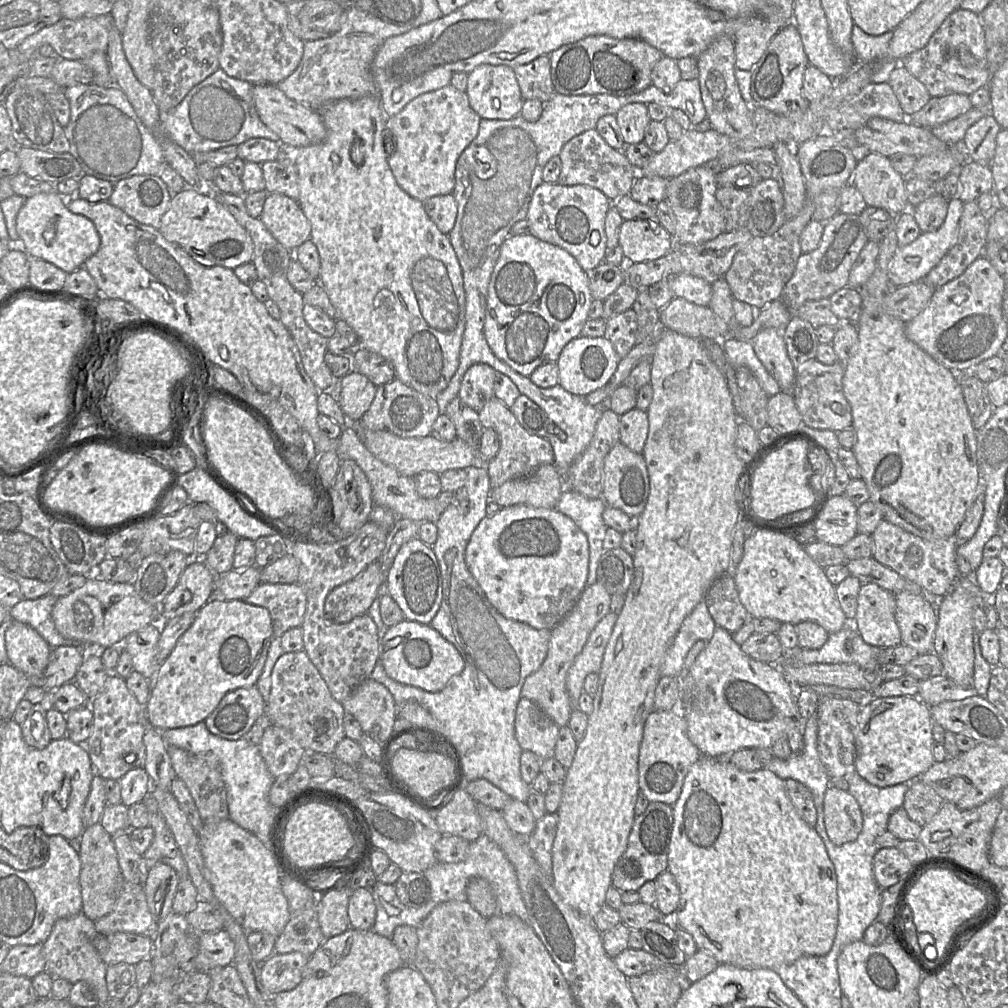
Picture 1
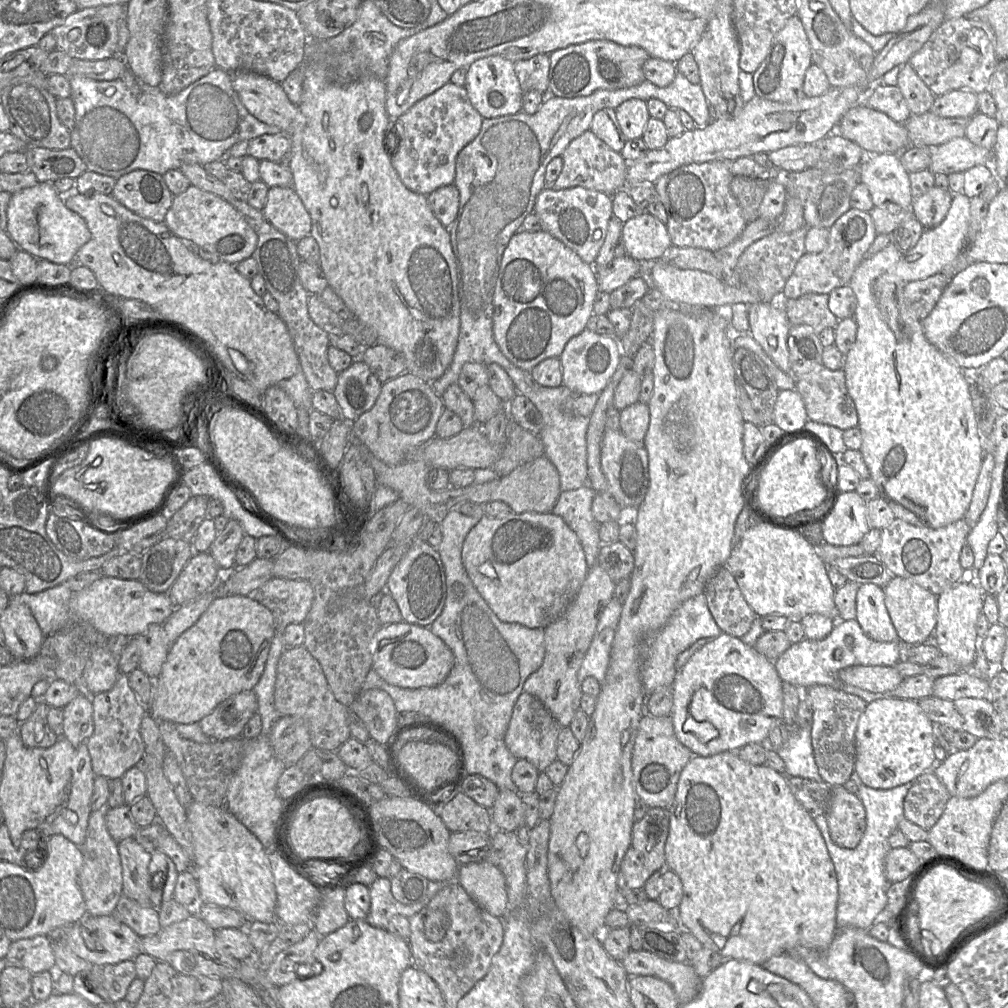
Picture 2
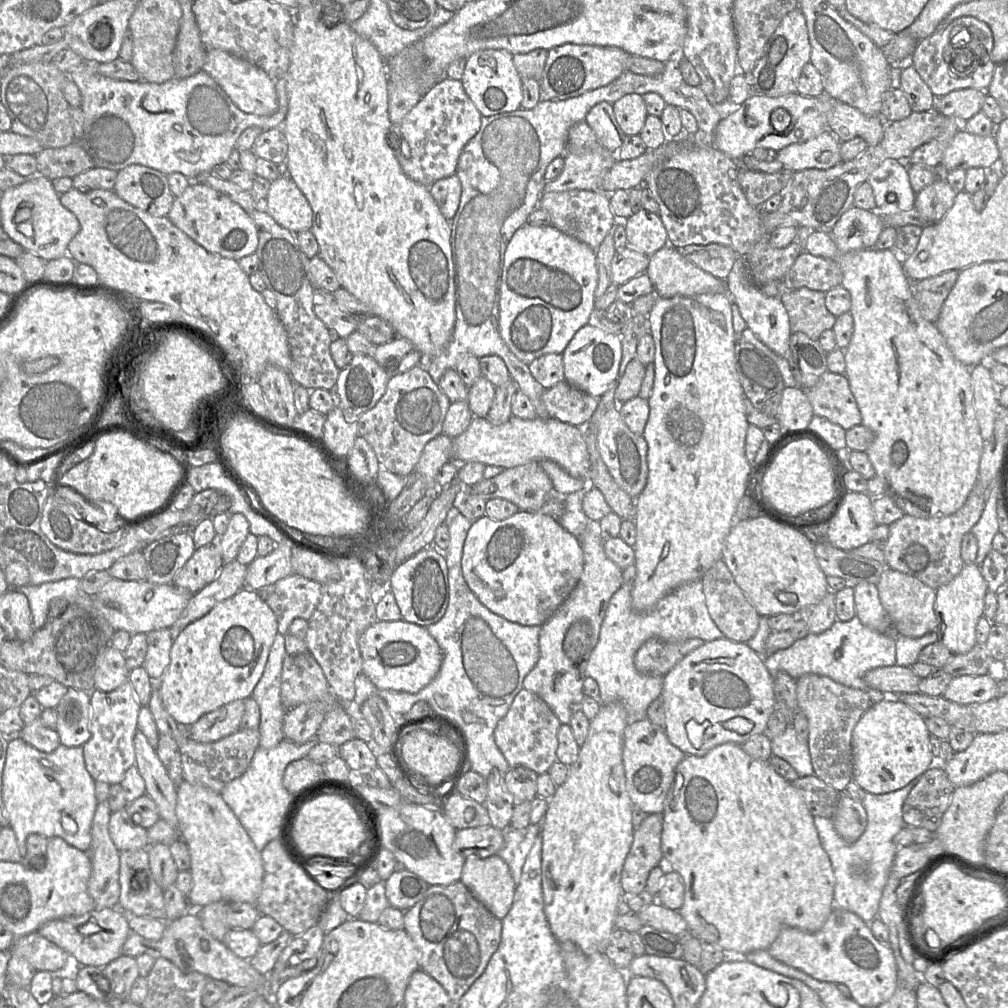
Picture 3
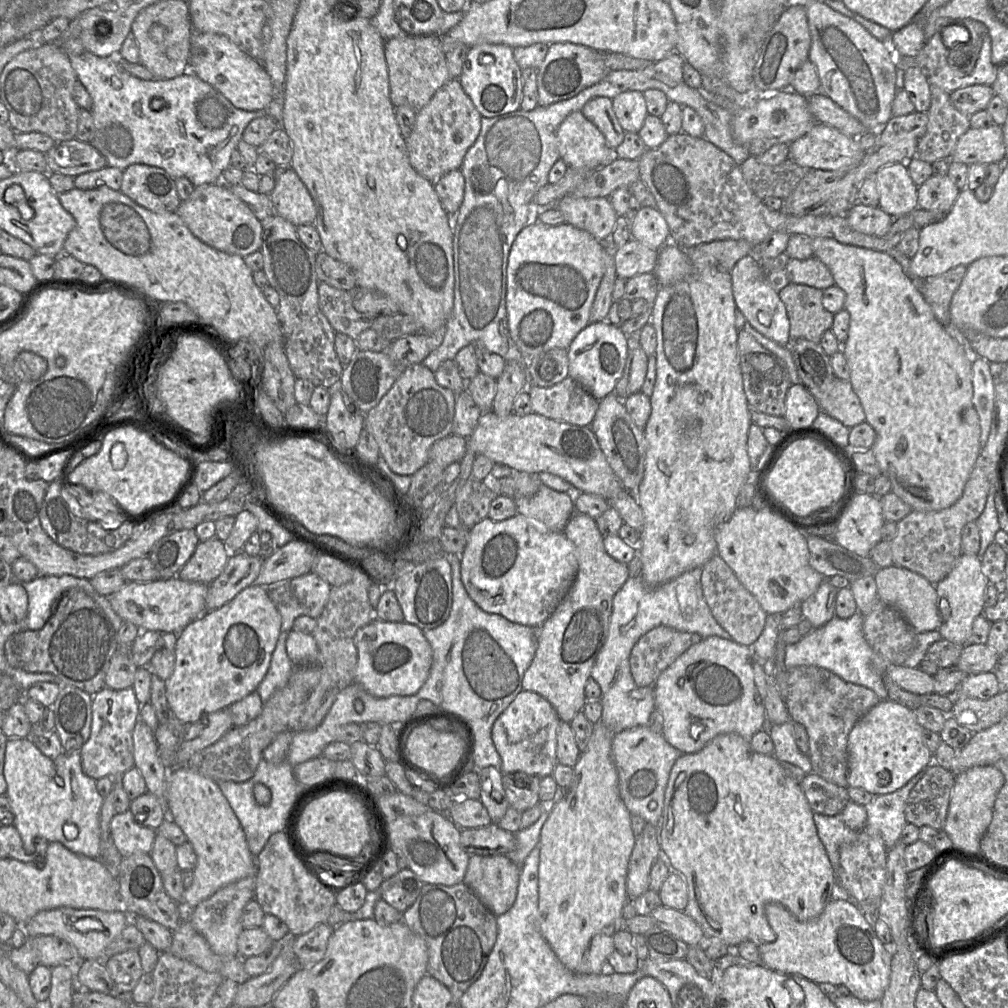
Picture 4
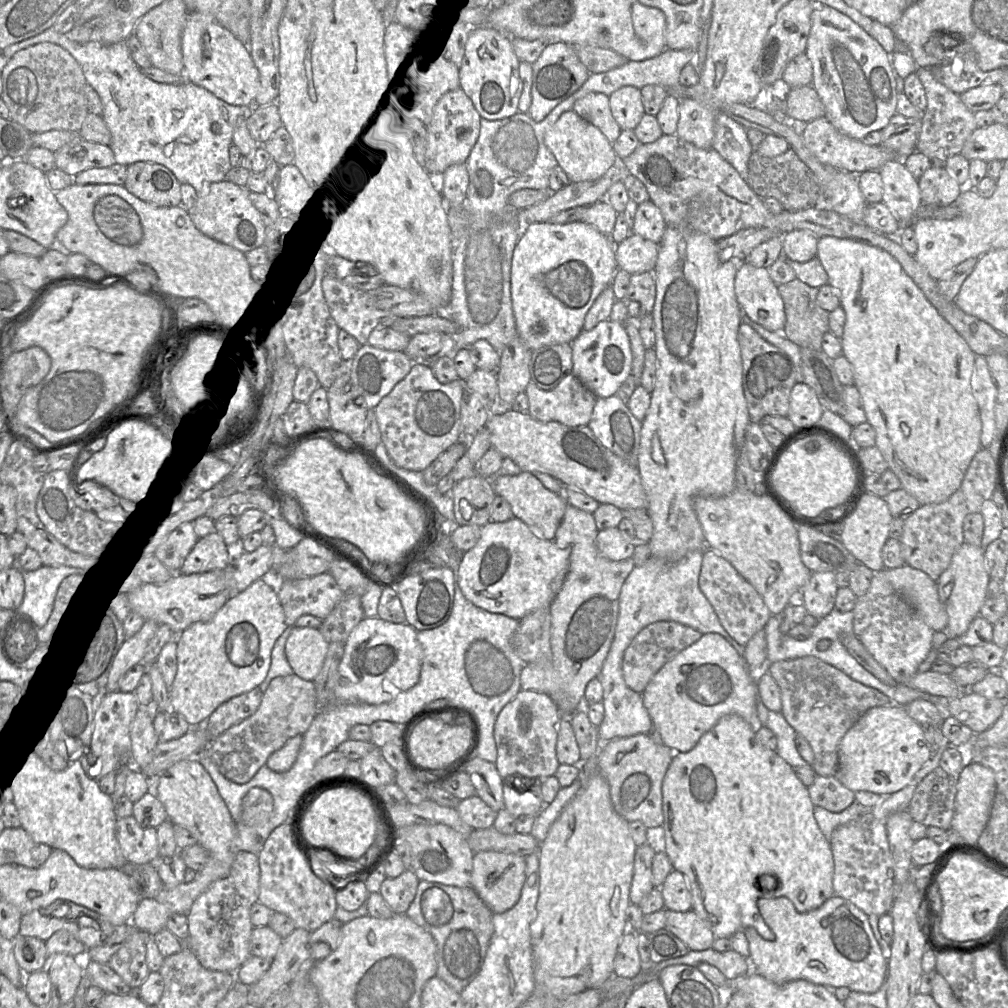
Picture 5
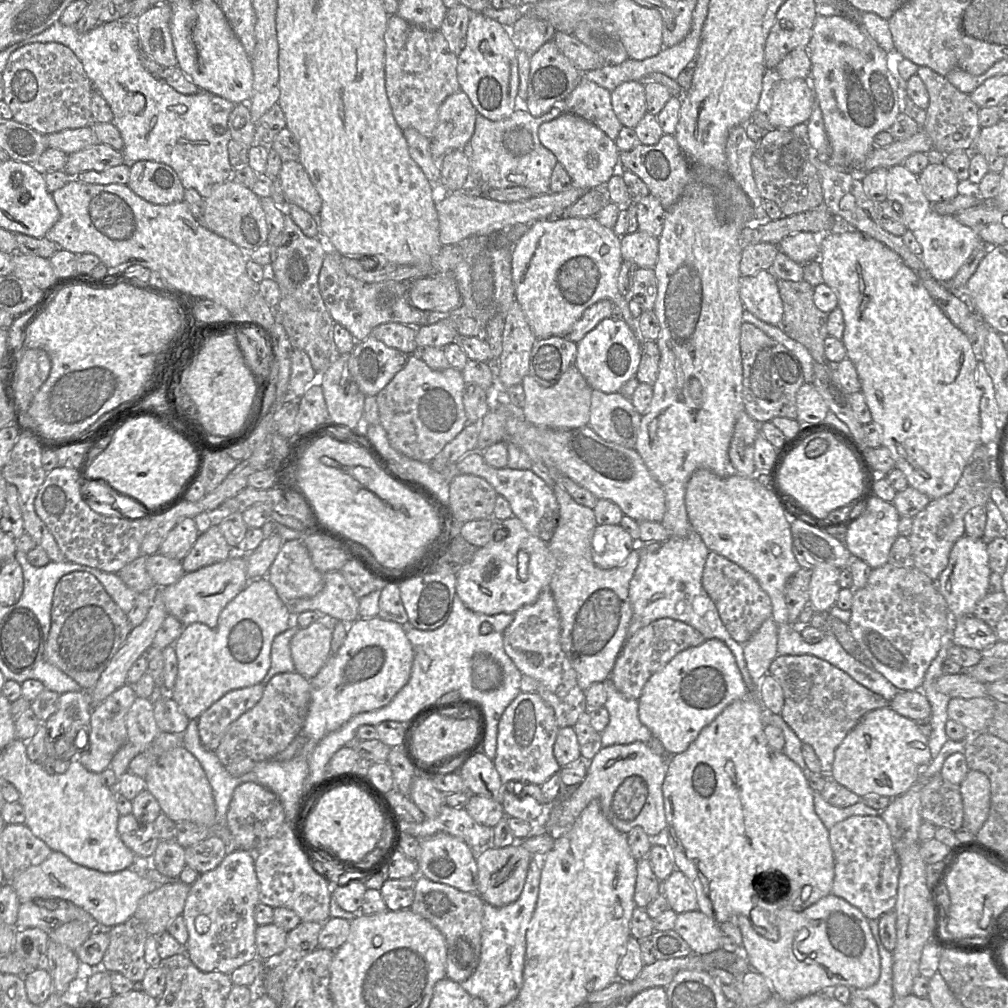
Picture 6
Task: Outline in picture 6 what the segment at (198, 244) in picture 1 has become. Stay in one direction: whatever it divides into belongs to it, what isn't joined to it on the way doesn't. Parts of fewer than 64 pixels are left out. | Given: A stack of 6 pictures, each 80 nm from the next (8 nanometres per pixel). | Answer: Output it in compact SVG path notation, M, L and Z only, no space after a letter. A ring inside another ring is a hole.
M231 178L211 188L211 194L205 198L204 212L199 222L208 230L230 240L246 253L267 243L268 228L260 198L251 189Z

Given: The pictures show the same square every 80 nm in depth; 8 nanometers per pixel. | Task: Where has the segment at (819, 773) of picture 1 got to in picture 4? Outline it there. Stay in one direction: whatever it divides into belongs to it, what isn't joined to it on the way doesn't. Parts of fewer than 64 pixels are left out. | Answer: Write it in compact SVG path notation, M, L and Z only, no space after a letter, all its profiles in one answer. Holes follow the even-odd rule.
M787 721L781 725L766 725L774 743L774 757L779 762L786 762L800 767L806 774L812 773L812 765L808 756L797 747L794 738L794 723Z

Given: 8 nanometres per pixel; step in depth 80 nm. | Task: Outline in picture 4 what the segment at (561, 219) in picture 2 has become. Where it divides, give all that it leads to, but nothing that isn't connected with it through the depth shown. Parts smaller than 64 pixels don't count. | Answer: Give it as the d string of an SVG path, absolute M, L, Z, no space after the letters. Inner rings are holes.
M566 195L551 206L556 206L562 212L565 223L589 232L600 242L610 241L618 215L613 209L609 197L584 198Z

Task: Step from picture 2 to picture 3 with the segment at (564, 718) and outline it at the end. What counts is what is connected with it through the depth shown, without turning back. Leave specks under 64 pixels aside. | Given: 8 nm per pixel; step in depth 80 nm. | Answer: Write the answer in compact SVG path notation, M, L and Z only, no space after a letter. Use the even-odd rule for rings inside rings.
M589 521L578 540L583 551L583 572L568 598L541 626L540 657L523 681L523 688L536 693L559 721L567 725L584 700L583 683L588 660L598 643L610 599L623 584L623 570L605 554L599 522Z

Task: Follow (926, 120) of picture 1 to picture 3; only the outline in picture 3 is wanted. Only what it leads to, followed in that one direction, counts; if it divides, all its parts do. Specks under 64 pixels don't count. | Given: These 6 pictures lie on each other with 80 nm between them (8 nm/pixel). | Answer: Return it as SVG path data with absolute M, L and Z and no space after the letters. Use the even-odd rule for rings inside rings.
M973 88L954 90L937 97L933 109L962 123L981 111L986 94L986 91Z

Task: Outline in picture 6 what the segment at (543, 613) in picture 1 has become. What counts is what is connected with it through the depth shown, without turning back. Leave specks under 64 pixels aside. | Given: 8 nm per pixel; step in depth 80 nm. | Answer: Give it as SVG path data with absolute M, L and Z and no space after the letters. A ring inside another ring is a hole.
M514 515L501 524L504 528L495 532L494 540L478 548L457 574L456 595L476 613L514 614L532 604L543 590L549 588L556 569L548 542L532 535Z

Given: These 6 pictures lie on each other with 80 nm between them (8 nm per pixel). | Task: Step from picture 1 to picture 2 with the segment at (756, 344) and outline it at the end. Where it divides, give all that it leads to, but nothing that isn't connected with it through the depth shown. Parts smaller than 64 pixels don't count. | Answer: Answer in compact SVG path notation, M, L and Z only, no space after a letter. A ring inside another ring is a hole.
M781 303L748 305L748 319L751 336L781 370L790 372L787 337L791 325Z

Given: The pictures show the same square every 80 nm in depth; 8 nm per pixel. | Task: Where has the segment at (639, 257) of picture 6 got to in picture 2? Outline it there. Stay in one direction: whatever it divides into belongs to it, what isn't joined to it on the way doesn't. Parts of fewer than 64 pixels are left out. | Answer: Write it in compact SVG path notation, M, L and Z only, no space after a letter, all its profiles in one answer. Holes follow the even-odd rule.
M628 255L614 257L604 269L597 269L598 291L613 292L633 277L640 275L641 267L640 262Z

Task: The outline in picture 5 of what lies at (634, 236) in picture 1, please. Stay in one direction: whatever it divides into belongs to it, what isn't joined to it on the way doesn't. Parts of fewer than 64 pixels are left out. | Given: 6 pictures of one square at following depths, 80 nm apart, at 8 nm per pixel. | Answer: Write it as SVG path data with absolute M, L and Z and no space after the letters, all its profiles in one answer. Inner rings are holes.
M651 200L638 204L631 233L659 244L666 227L660 209Z

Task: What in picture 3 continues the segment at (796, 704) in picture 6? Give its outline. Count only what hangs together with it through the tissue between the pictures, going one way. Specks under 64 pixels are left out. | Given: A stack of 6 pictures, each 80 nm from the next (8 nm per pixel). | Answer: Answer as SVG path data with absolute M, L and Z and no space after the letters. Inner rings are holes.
M816 674L803 675L796 680L798 711L802 711L809 724L809 751L814 775L826 784L832 786L838 792L843 792L853 780L853 750L852 733L862 717L871 707L872 702L868 694L860 689L839 684L826 676Z

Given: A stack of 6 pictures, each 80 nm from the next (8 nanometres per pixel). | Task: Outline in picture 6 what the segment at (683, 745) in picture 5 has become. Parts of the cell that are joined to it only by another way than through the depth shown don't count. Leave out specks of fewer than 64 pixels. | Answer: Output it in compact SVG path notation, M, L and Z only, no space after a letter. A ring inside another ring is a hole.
M709 639L678 653L646 682L638 699L638 715L670 755L685 752L700 732L730 704L748 696L735 657L726 644Z

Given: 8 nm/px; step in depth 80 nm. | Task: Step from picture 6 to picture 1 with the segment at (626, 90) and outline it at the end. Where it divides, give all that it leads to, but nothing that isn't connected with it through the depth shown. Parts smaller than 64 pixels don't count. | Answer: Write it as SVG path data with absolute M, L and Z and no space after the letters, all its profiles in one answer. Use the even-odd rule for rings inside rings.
M645 103L627 104L615 116L626 145L644 141L645 130L651 120Z

